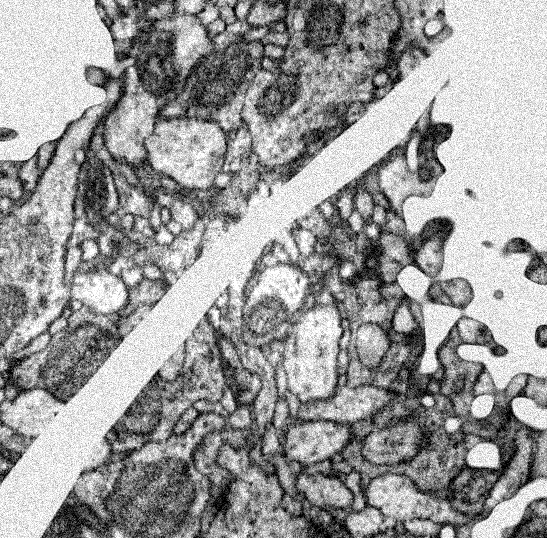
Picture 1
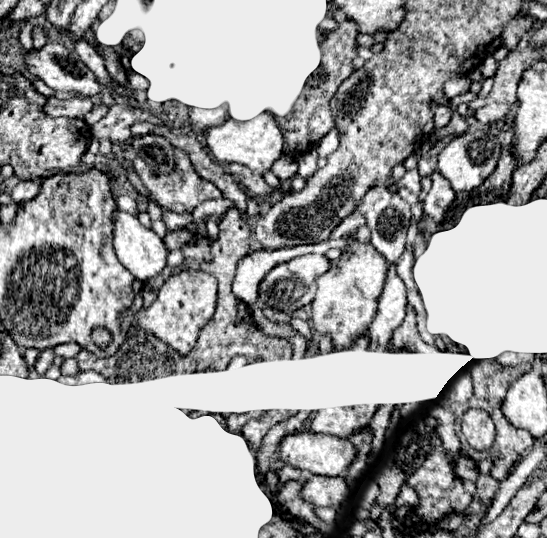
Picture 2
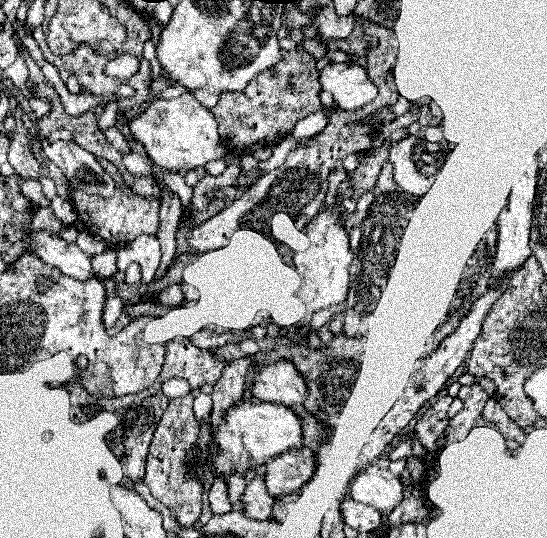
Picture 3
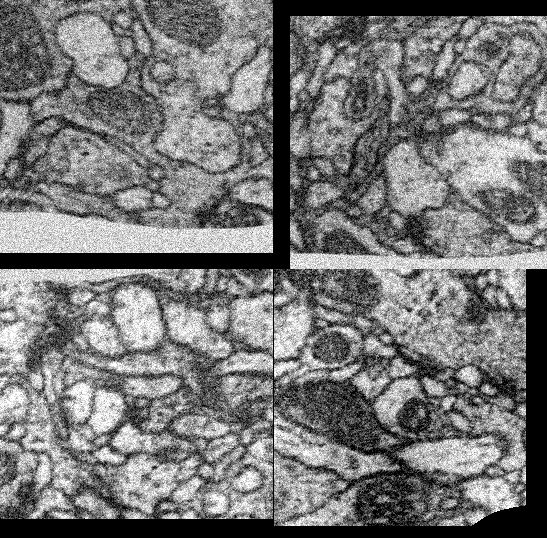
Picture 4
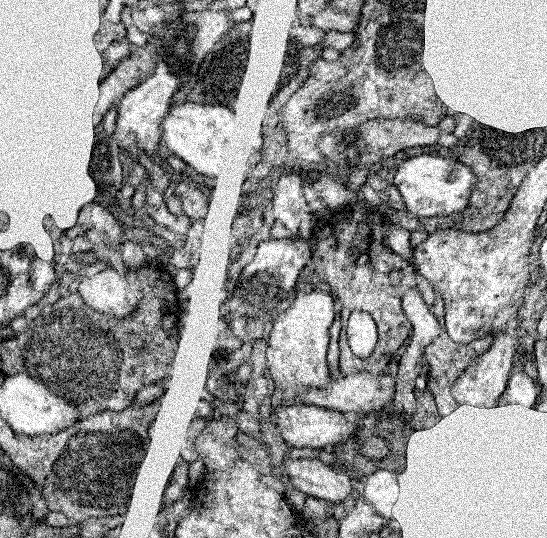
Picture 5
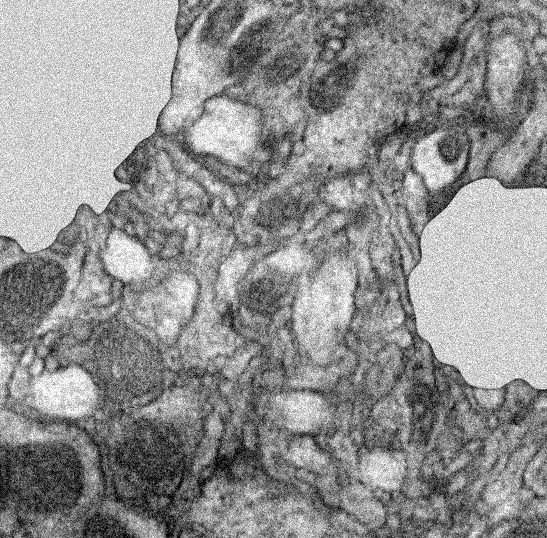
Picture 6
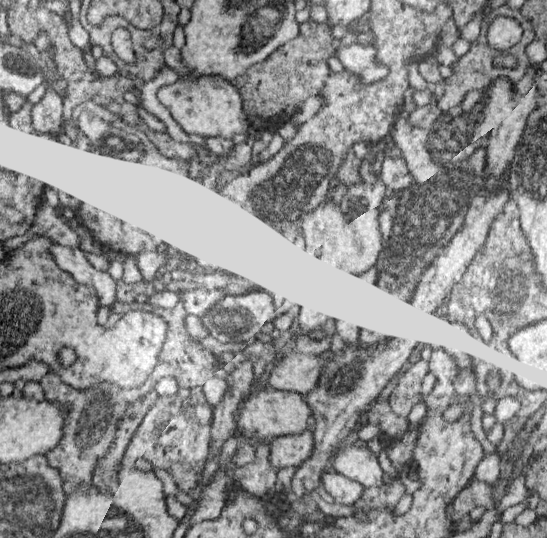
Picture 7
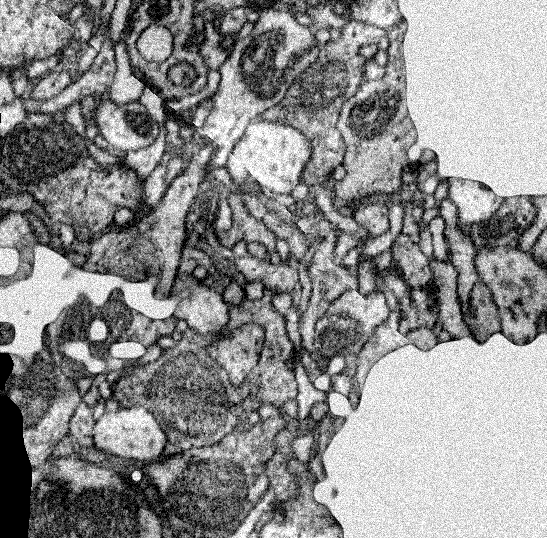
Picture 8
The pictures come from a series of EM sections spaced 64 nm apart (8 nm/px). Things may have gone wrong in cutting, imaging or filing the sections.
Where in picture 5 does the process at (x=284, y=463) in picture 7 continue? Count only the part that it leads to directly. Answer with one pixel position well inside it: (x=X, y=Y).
(x=330, y=483)

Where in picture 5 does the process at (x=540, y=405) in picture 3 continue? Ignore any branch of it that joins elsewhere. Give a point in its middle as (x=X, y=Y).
(x=524, y=393)

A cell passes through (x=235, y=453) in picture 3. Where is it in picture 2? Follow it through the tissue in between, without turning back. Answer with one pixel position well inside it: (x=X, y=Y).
(x=324, y=455)

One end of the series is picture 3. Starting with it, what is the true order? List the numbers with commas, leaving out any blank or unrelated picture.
3, 7, 4, 2, 6, 8, 1, 5

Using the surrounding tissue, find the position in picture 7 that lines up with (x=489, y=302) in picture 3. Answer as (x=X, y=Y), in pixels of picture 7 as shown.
(x=466, y=243)

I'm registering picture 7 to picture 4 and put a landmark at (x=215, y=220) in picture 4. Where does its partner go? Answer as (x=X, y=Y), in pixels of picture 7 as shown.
(x=222, y=347)

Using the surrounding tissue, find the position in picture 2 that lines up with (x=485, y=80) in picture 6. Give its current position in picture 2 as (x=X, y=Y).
(x=519, y=87)

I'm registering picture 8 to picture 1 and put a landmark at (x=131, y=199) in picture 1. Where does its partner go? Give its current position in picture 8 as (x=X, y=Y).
(x=246, y=223)

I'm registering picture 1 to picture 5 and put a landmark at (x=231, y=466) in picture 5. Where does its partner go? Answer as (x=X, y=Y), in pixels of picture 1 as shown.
(x=244, y=473)

